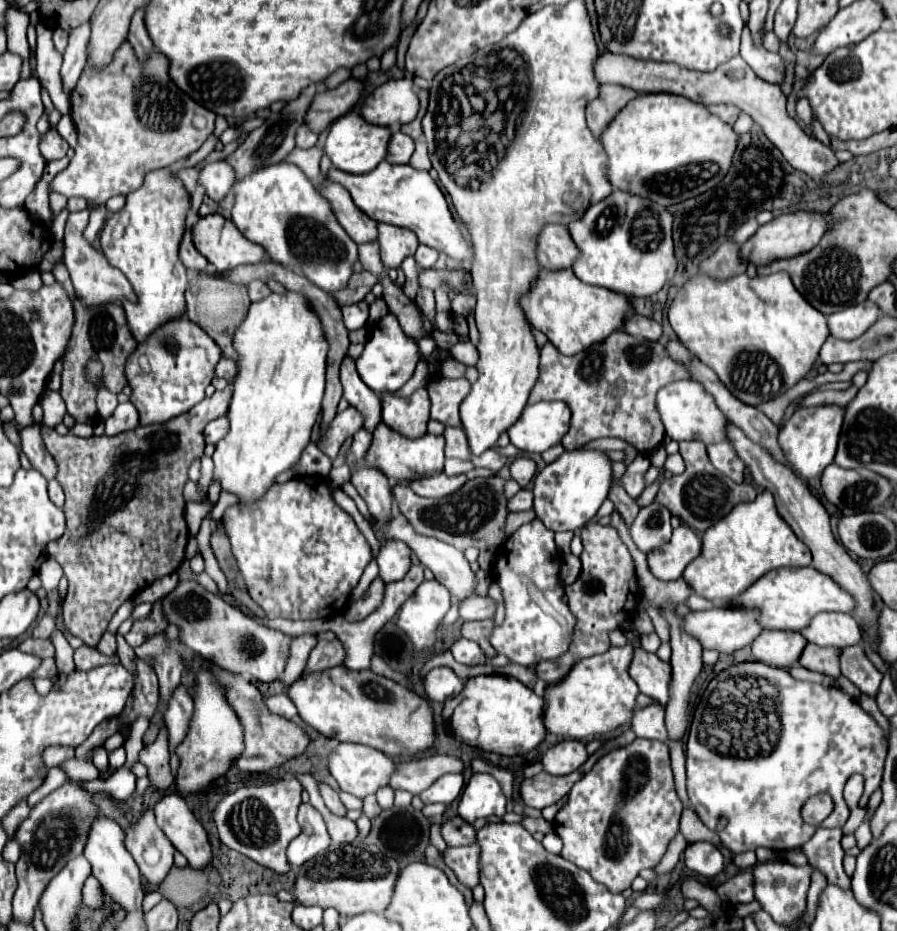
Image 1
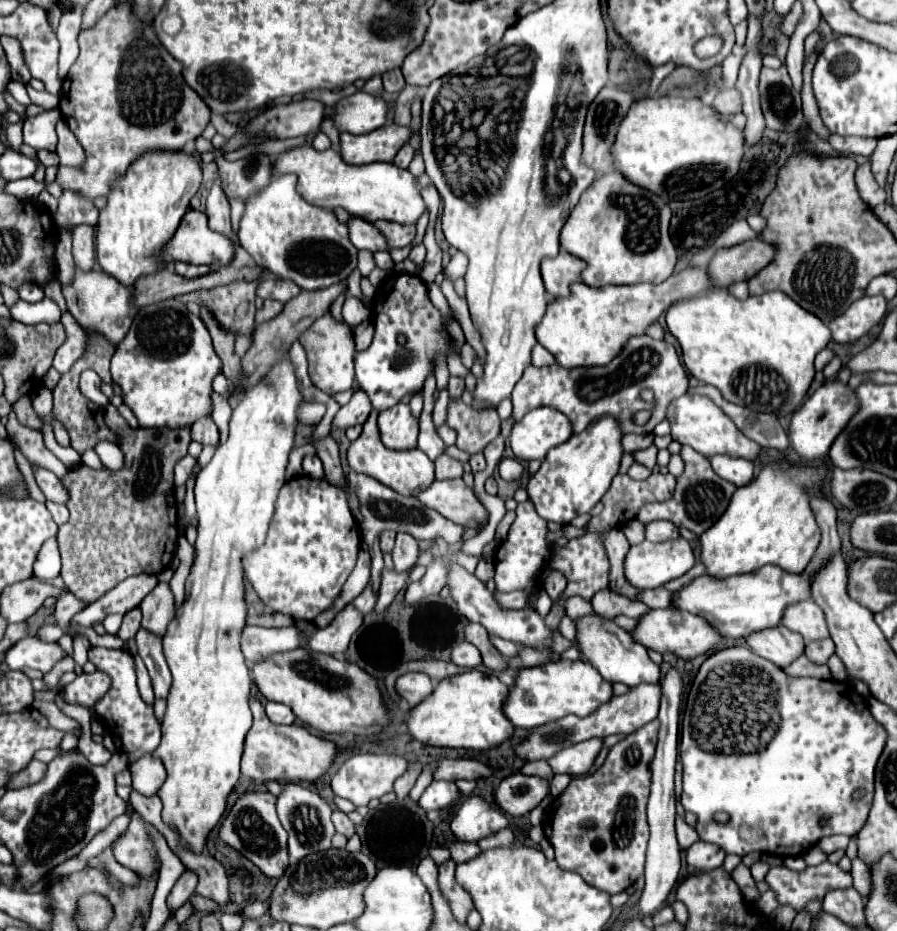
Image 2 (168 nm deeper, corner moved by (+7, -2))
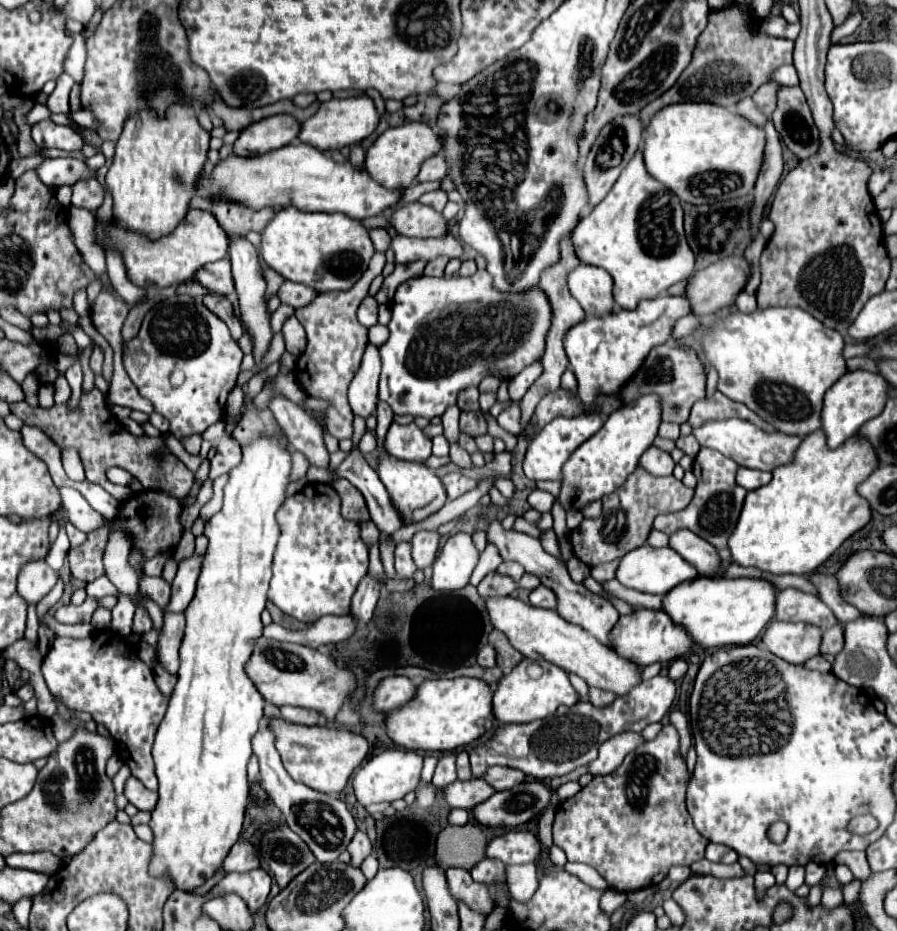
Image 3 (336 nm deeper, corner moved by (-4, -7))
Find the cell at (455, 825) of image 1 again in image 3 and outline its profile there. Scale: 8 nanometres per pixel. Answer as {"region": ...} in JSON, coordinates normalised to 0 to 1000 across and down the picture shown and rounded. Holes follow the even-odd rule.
{"region":[[[540,921],[531,931],[526,931],[524,940],[528,946],[535,946],[535,948],[542,948],[542,946],[560,946],[562,948],[564,946],[560,925],[546,923],[546,921]]]}

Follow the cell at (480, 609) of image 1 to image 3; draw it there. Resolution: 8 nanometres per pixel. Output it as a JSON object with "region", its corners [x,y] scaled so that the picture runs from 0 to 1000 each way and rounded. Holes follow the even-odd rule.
{"region":[[[602,628],[600,633],[595,633],[591,637],[591,650],[595,652],[604,652],[604,654],[618,654],[620,650],[620,641],[613,633],[609,633],[606,628]]]}

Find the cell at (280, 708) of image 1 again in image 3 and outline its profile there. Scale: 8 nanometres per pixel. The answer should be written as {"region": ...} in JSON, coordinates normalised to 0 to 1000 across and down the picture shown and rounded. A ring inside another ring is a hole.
{"region":[[[312,759],[312,770],[321,777],[330,777],[330,779],[357,779],[359,770],[346,762],[337,762],[337,759]]]}

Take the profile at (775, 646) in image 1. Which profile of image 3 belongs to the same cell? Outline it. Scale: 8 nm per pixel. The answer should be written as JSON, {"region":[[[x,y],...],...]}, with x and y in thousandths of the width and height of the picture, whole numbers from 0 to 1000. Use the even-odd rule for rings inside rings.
{"region":[[[861,667],[847,689],[865,706],[883,714],[894,714],[903,706],[914,701],[914,686],[916,686],[916,678],[907,676],[907,671]]]}

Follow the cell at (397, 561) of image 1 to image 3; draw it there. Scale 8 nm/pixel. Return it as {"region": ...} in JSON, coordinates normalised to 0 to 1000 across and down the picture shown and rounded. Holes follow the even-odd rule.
{"region":[[[466,570],[459,577],[459,600],[466,611],[479,609],[484,605],[488,581],[491,575],[486,570]]]}

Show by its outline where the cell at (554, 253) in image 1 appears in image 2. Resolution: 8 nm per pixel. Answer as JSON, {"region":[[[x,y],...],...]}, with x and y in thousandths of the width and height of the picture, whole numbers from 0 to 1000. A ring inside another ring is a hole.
{"region":[[[623,271],[621,277],[612,277],[605,279],[603,284],[603,294],[605,294],[605,305],[608,311],[614,320],[623,320],[623,318],[634,318],[634,307],[639,303],[648,301],[648,292],[650,288],[654,288],[654,284],[650,284],[650,279],[645,279],[643,275],[637,275],[634,271]]]}

